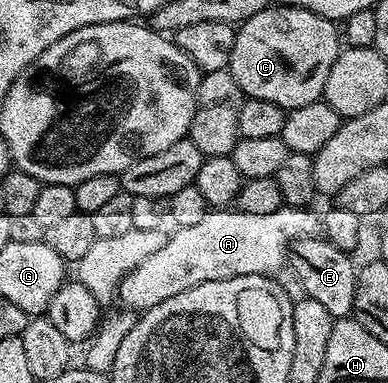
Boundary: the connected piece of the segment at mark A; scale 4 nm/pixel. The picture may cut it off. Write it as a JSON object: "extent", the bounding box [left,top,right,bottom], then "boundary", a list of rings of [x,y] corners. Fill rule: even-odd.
{"extent":[117,207,321,311],"boundary":[[[234,207],[208,211],[205,219],[193,227],[178,227],[172,232],[161,251],[153,251],[145,263],[133,267],[119,285],[117,301],[124,310],[146,311],[157,307],[181,291],[201,283],[233,279],[245,275],[275,275],[289,261],[289,250],[296,241],[318,237],[321,217],[310,208],[284,207],[269,215],[245,215]]]}

